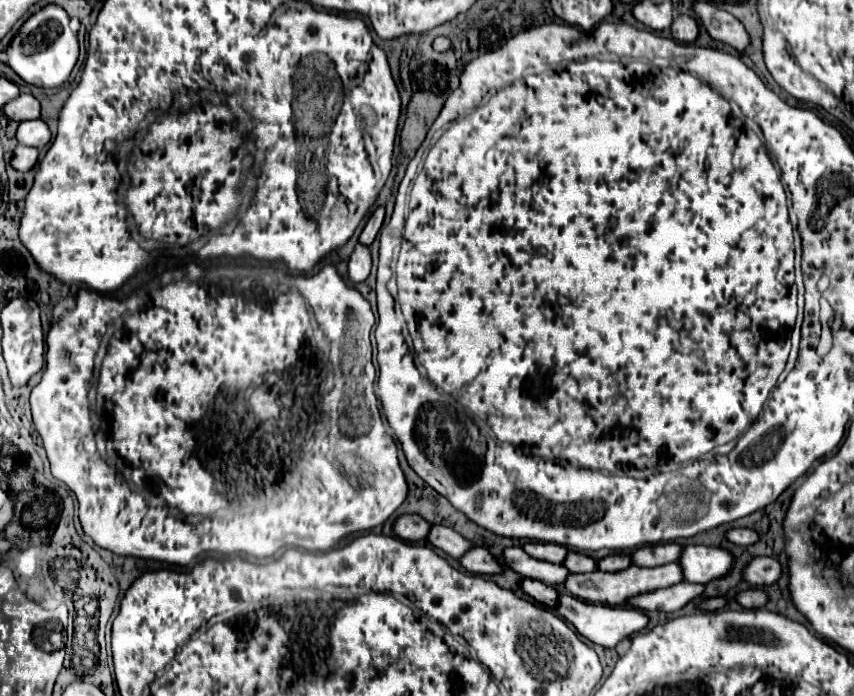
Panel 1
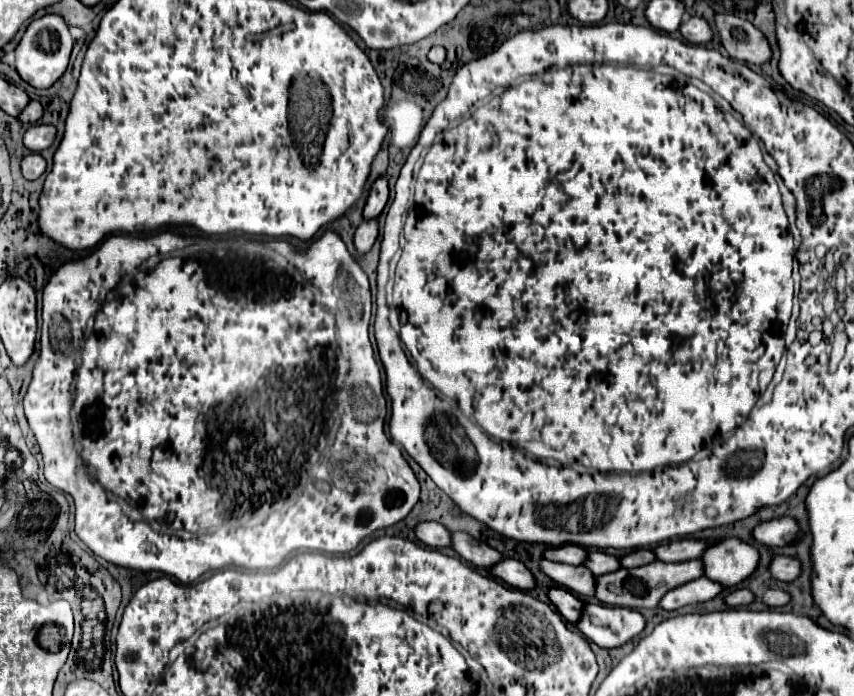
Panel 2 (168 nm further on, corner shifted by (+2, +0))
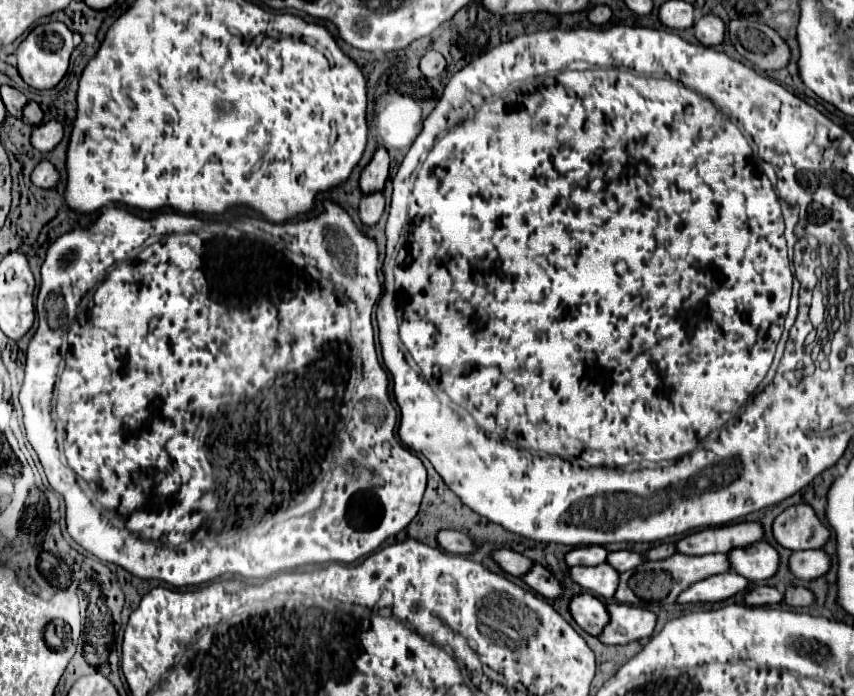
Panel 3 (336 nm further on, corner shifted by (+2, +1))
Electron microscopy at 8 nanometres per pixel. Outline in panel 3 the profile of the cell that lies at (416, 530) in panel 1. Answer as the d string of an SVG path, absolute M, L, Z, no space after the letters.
M440 530L436 534L436 540L438 540L440 548L450 554L470 554L474 550L472 540L456 530Z

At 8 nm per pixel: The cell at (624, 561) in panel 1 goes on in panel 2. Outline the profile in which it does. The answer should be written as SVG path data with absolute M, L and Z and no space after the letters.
M636 549L636 551L632 551L620 559L622 567L642 567L650 561L656 561L656 555L652 549Z

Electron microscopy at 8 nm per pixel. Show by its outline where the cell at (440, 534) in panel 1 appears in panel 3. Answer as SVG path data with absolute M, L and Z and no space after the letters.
M500 548L500 550L494 550L492 552L492 560L508 574L512 576L522 576L530 566L532 562L528 558L524 558L522 554L516 554L512 550L506 550L506 548Z

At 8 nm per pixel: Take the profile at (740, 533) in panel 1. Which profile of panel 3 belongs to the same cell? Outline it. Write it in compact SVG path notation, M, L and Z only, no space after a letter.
M794 504L776 516L772 534L776 542L788 550L822 548L830 536L828 528L818 520L808 504Z

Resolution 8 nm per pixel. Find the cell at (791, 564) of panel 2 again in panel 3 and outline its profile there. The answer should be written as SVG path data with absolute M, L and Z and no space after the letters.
M798 550L792 552L788 568L796 578L814 580L830 568L830 558L822 550Z

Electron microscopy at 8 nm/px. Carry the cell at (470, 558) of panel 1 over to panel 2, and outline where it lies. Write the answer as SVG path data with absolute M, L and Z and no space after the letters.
M502 559L498 565L494 565L492 575L496 575L498 579L502 579L504 583L508 583L514 589L522 589L522 591L532 591L536 587L536 579L530 573L528 567L524 567L520 561L516 559Z

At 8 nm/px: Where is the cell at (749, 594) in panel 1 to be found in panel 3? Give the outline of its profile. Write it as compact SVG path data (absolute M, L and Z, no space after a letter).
M788 586L784 590L784 602L788 606L808 606L814 602L814 594L808 590L808 588L802 588L802 586Z

